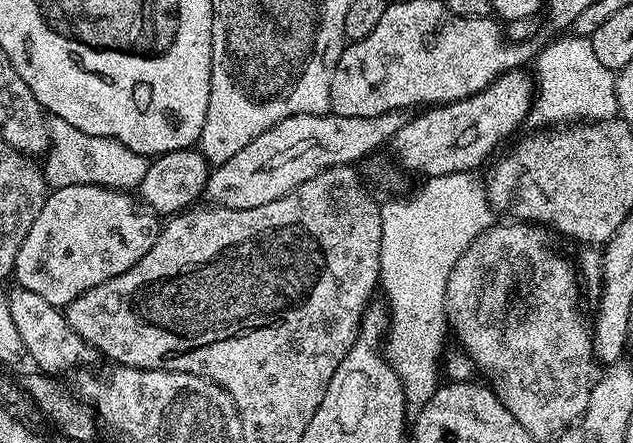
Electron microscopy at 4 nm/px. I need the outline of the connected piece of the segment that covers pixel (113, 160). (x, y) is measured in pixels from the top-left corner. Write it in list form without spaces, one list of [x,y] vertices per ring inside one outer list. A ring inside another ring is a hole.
[[[50,116],[47,122],[49,151],[46,158],[48,161],[44,162],[43,170],[50,186],[56,189],[69,186],[107,186],[122,191],[140,188],[150,158],[131,151],[110,137],[87,135],[58,117]]]

